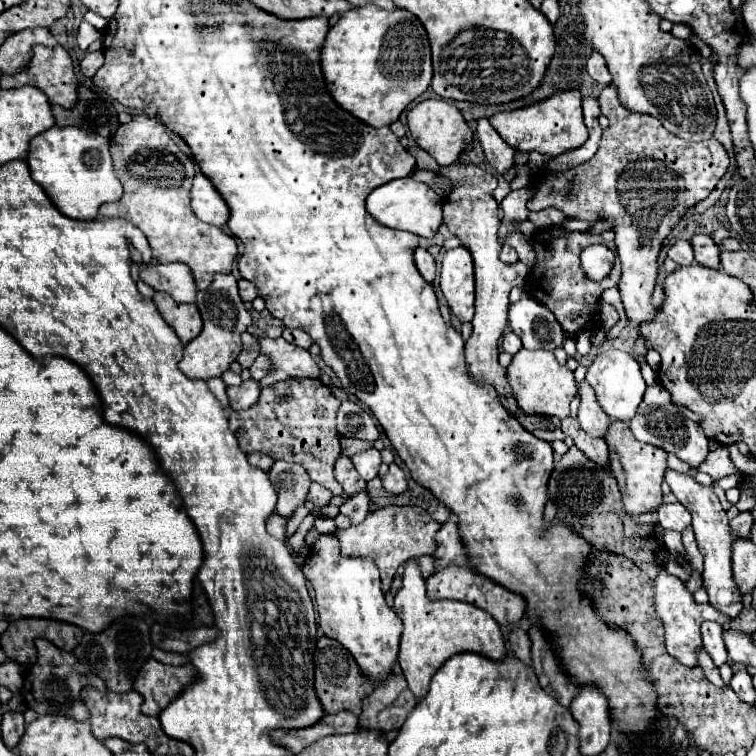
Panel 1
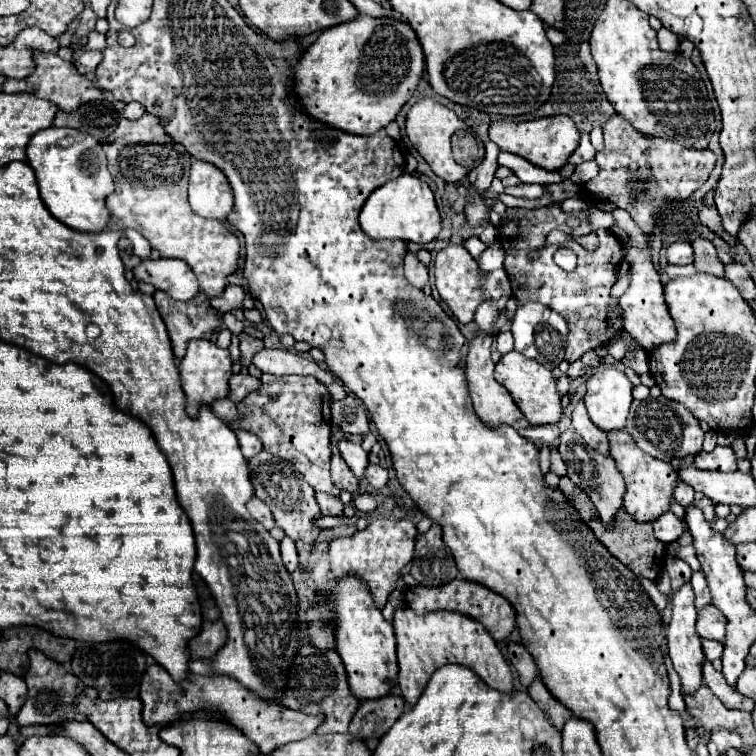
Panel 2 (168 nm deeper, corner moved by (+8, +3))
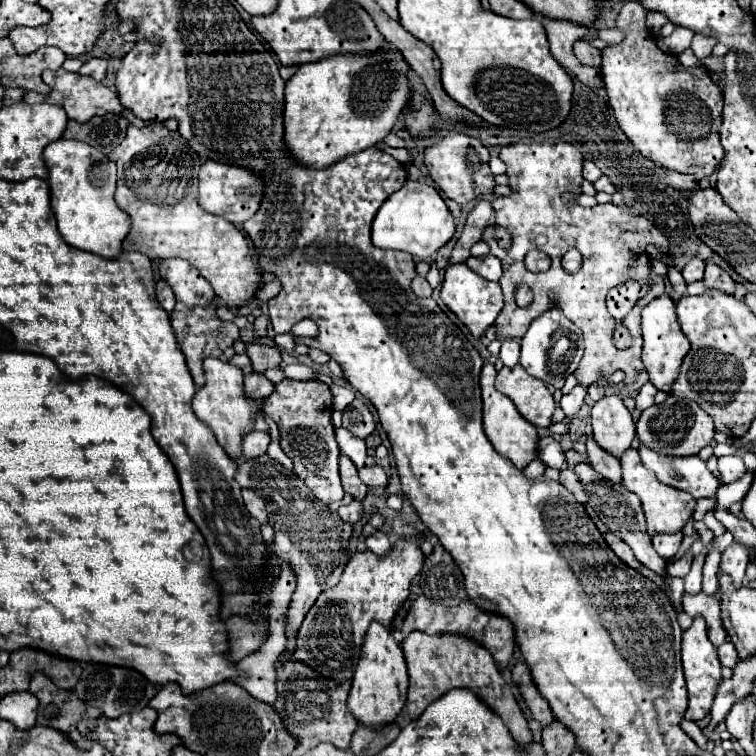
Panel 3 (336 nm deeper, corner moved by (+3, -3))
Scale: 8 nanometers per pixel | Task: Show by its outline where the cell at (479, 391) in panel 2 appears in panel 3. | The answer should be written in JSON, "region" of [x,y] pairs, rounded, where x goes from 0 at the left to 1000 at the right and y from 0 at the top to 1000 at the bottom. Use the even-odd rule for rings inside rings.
{"region":[[[639,483],[639,488],[636,488],[639,567],[642,567],[642,575],[647,578],[647,583],[652,586],[655,597],[663,599],[665,604],[676,607],[681,618],[689,618],[689,620],[692,620],[702,607],[708,607],[713,575],[710,575],[708,562],[702,562],[697,554],[689,552],[689,546],[684,544],[684,538],[679,536],[679,530],[655,515],[655,509],[652,509],[655,496],[657,496],[657,491],[655,491],[652,483]]]}

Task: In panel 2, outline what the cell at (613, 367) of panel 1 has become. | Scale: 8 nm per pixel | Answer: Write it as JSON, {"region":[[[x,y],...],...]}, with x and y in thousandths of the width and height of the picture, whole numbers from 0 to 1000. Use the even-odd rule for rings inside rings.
{"region":[[[794,483],[775,504],[772,536],[780,557],[796,570],[825,567],[836,533],[836,507],[812,483]]]}

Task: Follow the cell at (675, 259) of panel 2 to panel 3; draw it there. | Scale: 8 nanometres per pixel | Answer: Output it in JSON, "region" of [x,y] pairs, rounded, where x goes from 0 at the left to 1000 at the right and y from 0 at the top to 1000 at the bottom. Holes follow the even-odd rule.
{"region":[[[917,340],[917,343],[911,343],[911,348],[903,353],[901,361],[903,361],[906,372],[914,374],[914,372],[930,369],[930,356],[933,356],[933,345],[925,343],[925,340]]]}

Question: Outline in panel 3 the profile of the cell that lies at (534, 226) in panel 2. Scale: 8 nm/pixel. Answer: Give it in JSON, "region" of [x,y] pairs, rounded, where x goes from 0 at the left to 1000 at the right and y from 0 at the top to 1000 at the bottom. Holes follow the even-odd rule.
{"region":[[[692,184],[687,189],[676,189],[663,194],[660,205],[671,216],[671,231],[673,245],[679,250],[676,261],[657,261],[652,266],[652,276],[657,284],[657,298],[671,303],[676,311],[676,329],[665,329],[655,311],[639,311],[639,319],[647,321],[649,335],[663,343],[665,348],[665,364],[660,369],[660,377],[668,390],[668,409],[657,419],[657,443],[663,446],[692,446],[700,427],[716,417],[718,411],[737,406],[745,411],[750,422],[755,422],[769,438],[774,451],[774,467],[769,472],[769,480],[761,491],[763,507],[769,509],[784,509],[795,496],[813,493],[821,488],[827,493],[827,507],[832,520],[843,520],[851,507],[858,504],[858,496],[853,496],[853,483],[848,478],[848,411],[853,403],[872,393],[880,385],[876,365],[858,361],[858,340],[853,335],[853,324],[864,321],[866,327],[885,329],[882,316],[869,306],[869,300],[848,287],[837,274],[819,276],[811,269],[791,270],[783,275],[766,274],[761,266],[745,269],[742,255],[745,253],[761,253],[769,255],[769,221],[771,221],[771,205],[763,200],[758,189],[747,187],[700,187]],[[713,329],[721,332],[729,340],[729,356],[721,361],[702,361],[694,356],[692,340],[697,332]],[[750,329],[766,329],[771,337],[771,353],[761,364],[750,364],[742,353],[742,340]],[[832,369],[858,369],[861,378],[858,385],[845,396],[837,409],[821,422],[821,430],[827,430],[837,446],[837,456],[832,462],[816,462],[811,456],[811,438],[816,425],[806,417],[800,406],[800,390],[808,380],[821,377]],[[687,377],[697,377],[705,385],[705,398],[697,406],[681,403],[681,382]]]}

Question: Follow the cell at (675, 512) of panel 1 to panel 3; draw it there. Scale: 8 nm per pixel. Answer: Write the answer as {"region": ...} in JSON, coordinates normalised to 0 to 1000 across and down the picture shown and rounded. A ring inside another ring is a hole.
{"region":[[[896,702],[890,708],[869,708],[869,710],[864,710],[864,724],[874,737],[890,737],[898,729],[901,713],[903,713],[901,702]]]}

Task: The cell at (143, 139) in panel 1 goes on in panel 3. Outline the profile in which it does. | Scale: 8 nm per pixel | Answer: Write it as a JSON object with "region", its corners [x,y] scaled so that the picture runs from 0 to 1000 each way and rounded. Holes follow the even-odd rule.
{"region":[[[210,163],[202,168],[179,168],[171,165],[168,181],[160,187],[157,194],[149,197],[144,210],[155,218],[155,258],[152,269],[173,287],[173,306],[163,319],[165,332],[187,332],[197,337],[202,345],[205,340],[239,340],[247,343],[255,353],[266,358],[266,364],[279,374],[284,390],[300,406],[319,406],[329,401],[345,374],[345,364],[340,361],[335,343],[329,337],[329,324],[321,308],[303,292],[284,287],[269,279],[261,269],[261,229],[263,229],[263,205],[250,194],[250,189],[234,176],[221,173]]]}

